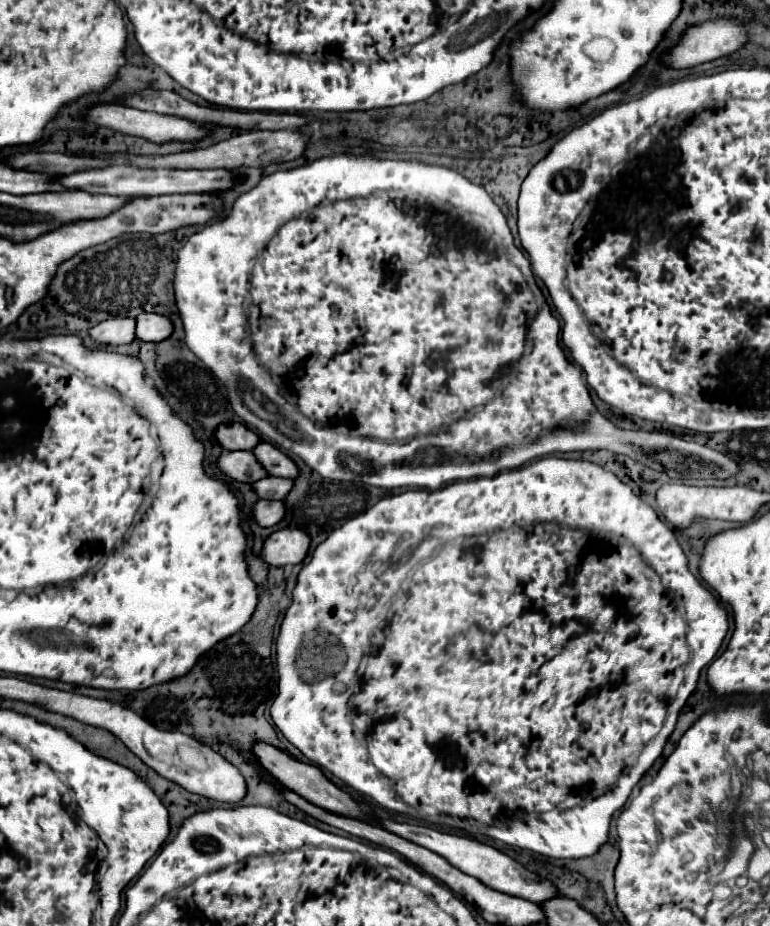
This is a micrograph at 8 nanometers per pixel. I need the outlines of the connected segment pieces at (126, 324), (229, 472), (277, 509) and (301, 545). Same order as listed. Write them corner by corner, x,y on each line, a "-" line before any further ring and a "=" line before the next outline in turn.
117,317
117,319
109,319
109,321
95,325
89,331
89,337
97,345
117,347
117,345
127,345
135,339
133,329
135,329
135,319
119,319
=
231,451
223,453
217,459
217,467
233,481
241,483
255,483
267,477
265,469
255,461
253,451
=
257,501
253,505
253,519
261,527
273,527
275,523
281,521
285,513
283,501
=
281,529
271,533
261,549
261,557
271,567
297,565
305,559
309,549
309,535
301,529

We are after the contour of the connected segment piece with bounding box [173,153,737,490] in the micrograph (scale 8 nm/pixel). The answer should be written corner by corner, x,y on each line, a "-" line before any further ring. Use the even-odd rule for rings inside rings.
341,153
341,155
331,155
331,157
319,157
319,159
311,161
311,163
305,163
305,165
301,165
301,167
295,167
295,169
289,169
289,171
275,171
275,173
263,177
257,187
253,187
251,191
247,191
247,193
243,193
241,197
237,197
237,201
233,203
231,211
227,213
227,217
203,225
203,229
199,229
197,233
193,233
193,235
187,239
187,243
179,249
179,259
177,259
175,279
173,279
173,289
175,289
175,305
177,305
179,317
181,317
181,321
183,321
185,345
215,373
215,377
221,381
221,385
227,387
227,397
229,397
229,401
231,401
231,405
233,405
233,411
243,419
243,423
247,423
251,429
255,429
255,431
261,435
261,439
271,441
271,443
275,443
277,447
281,447
281,449
285,449
285,451
289,451
289,453
295,453
297,457
301,457
301,461
303,461
311,471
317,471
321,477
327,477
327,479
333,479
333,481
367,483
367,485
381,487
381,489
397,489
397,487
415,485
420,486
422,489
436,490
441,485
449,483
449,481
477,479
477,477
493,477
493,475
497,475
499,471
517,469
517,467
521,467
521,465
525,465
525,463
529,463
529,461
541,459
541,457
547,455
547,453
555,453
555,451
561,451
561,453
567,453
567,451
599,451
599,449
607,449
607,451
611,451
611,453
615,453
615,455
631,457
633,461
639,461
639,463
643,463
643,465
647,465
647,467
651,467
651,469
655,469
655,471
665,471
671,479
681,479
681,481
687,481
687,479
709,479
709,477
711,477
711,479
727,479
727,477
731,477
731,475
737,473
735,461
733,461
731,457
723,455
723,453
717,453
717,451
713,451
713,449
709,449
709,447
703,447
703,445
697,445
697,443
683,441
683,439
679,439
679,437
675,437
675,435
669,435
669,433
647,433
647,431
627,431
627,429
619,429
617,425
613,425
607,417
603,417
603,415
597,411
597,407
595,407
593,401
591,401
588,386
583,385
583,381
581,381
581,369
565,357
565,353
563,353
563,349
561,349
561,345
559,345
559,320
551,313
551,309
549,309
545,297
543,297
541,290
536,284
529,258
527,258
524,252
513,245
513,235
511,235
511,231
509,231
509,227
507,227
507,221
505,221
501,209
493,203
493,199
487,195
487,191
485,191
483,187
479,187
479,185
472,183
469,179
465,179
459,172
454,169
449,169
449,167
443,167
443,165
423,163
423,161
415,161
415,159
401,161
401,159
379,159
379,157
373,157
373,155
-
249,299
253,299
253,307
249,307
249,327
247,327
247,323
245,323
245,303
249,303
-
501,371
505,372
505,375
508,375
508,373
512,374
511,383
505,387
505,391
503,391
501,397
493,399
491,383
493,383
495,379
499,379
499,373
501,373
-
453,421
457,421
457,427
451,429
449,423
453,423
-
285,423
289,423
289,431
287,431
289,435
285,435
285,431
281,431
281,429
287,427

